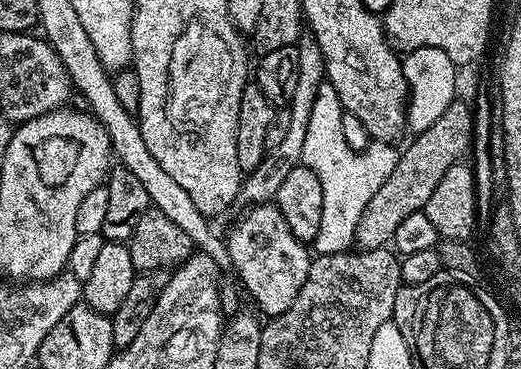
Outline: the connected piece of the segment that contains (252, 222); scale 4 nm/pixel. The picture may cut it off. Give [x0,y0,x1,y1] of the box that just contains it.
[224,203,312,317]

